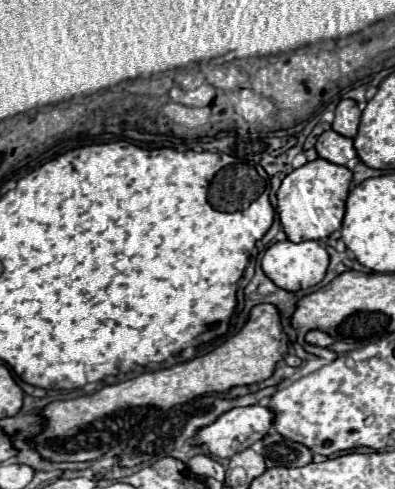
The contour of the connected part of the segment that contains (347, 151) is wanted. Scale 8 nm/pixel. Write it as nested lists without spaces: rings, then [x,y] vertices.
[[[328,130],[318,138],[316,152],[320,158],[324,158],[332,164],[340,164],[340,166],[346,166],[348,160],[356,158],[356,150],[354,150],[352,140],[346,136],[340,136],[334,130]]]

